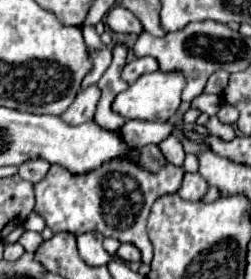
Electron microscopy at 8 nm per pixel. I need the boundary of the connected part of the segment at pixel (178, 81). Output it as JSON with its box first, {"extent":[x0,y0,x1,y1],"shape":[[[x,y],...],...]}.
{"extent":[113,71,185,121],"shape":[[[153,71],[141,75],[135,83],[129,85],[127,91],[119,93],[113,109],[125,119],[147,119],[147,121],[167,121],[181,103],[181,91],[185,87],[185,77],[181,71]]]}

